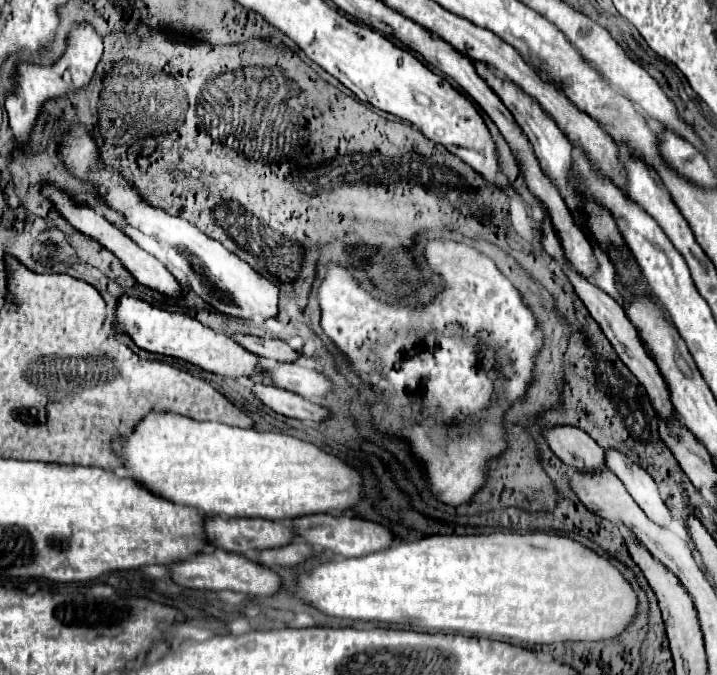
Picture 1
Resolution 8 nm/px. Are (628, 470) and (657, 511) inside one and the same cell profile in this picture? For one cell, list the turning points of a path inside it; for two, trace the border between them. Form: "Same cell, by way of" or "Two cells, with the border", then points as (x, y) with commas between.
Same cell, by way of (639, 489)

